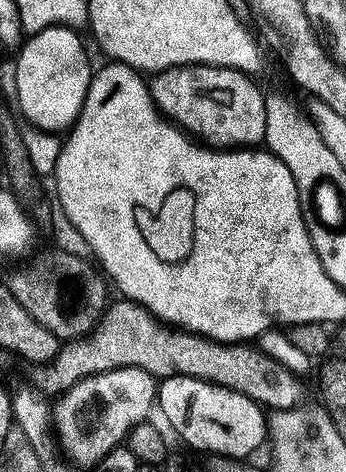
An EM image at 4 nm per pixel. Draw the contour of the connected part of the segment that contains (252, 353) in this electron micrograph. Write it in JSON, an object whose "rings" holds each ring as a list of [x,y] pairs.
{"rings":[[[116,299],[111,302],[100,326],[93,333],[67,342],[50,364],[35,370],[34,385],[45,395],[61,395],[92,376],[106,375],[120,368],[141,368],[161,382],[172,377],[209,381],[211,385],[250,398],[268,411],[301,408],[305,404],[303,383],[282,362],[275,361],[270,354],[256,347],[252,343],[223,345],[211,341],[208,337],[200,337],[159,321],[138,303]]]}

